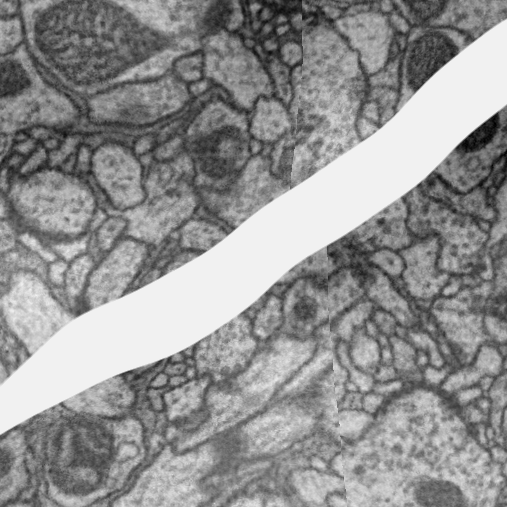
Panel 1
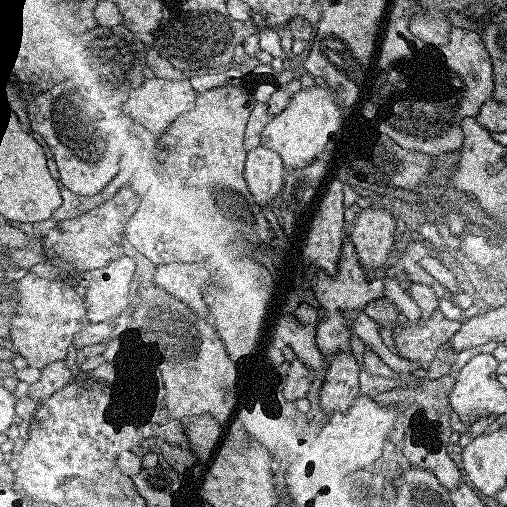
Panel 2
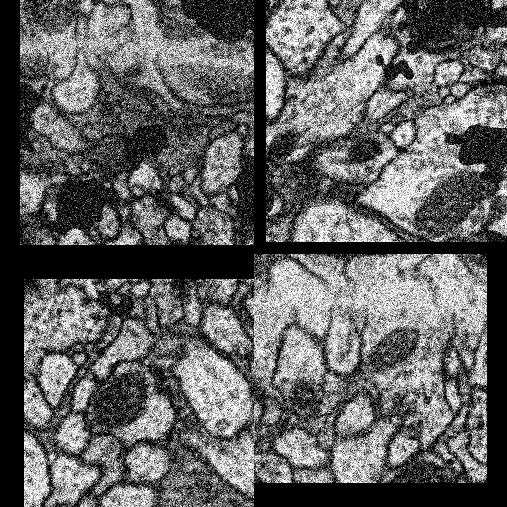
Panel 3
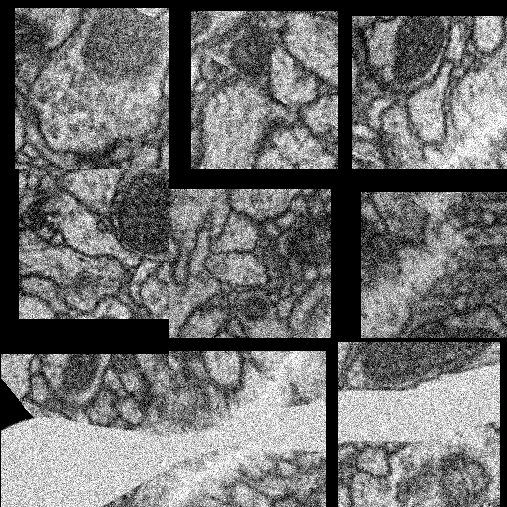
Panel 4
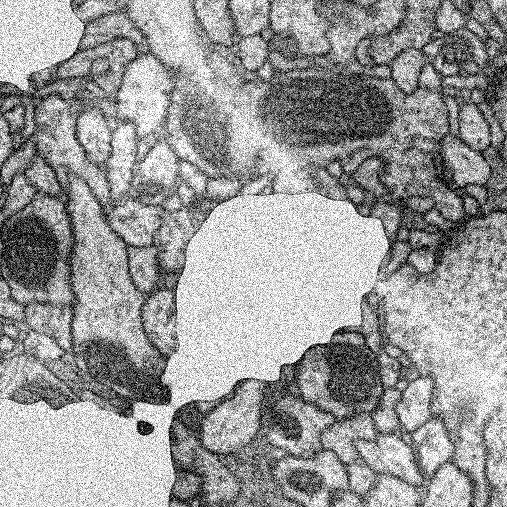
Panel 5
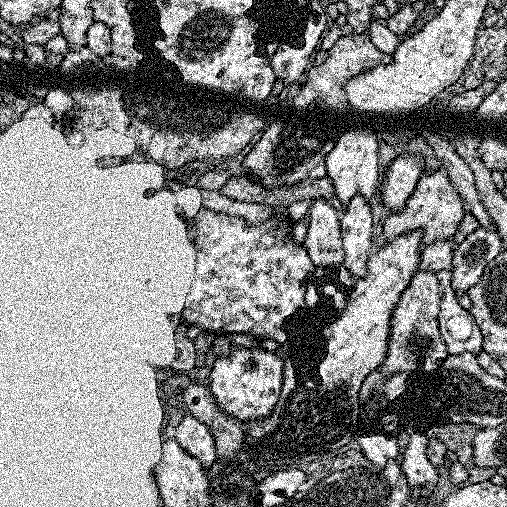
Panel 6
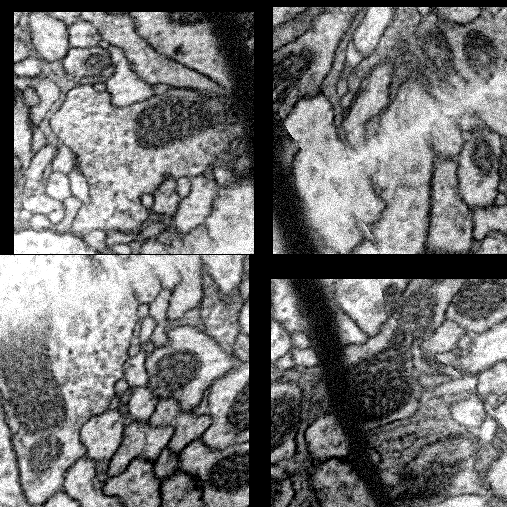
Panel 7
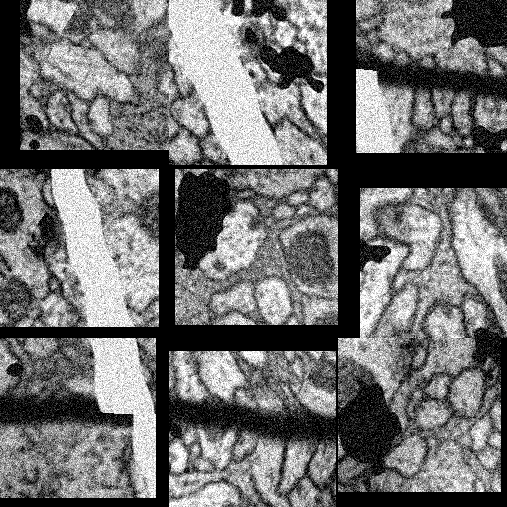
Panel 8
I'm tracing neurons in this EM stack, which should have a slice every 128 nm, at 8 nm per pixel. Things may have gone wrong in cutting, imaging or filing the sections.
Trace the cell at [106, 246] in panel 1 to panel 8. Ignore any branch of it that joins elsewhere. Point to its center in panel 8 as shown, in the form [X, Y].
[321, 195]

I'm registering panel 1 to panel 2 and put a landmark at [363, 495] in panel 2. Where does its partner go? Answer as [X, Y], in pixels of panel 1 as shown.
[80, 447]

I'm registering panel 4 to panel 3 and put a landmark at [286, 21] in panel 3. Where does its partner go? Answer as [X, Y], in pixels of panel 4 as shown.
[287, 196]

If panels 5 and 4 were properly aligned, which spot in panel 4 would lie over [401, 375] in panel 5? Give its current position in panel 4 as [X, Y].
[459, 41]

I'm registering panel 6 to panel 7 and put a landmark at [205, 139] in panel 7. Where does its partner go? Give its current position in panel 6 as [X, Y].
[180, 130]

